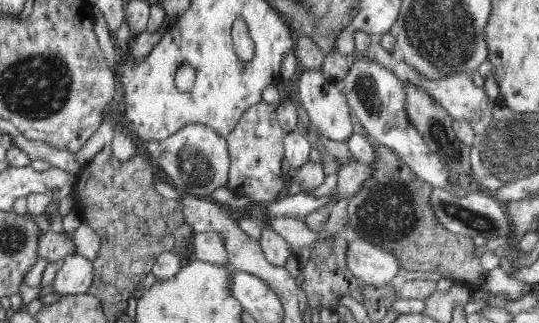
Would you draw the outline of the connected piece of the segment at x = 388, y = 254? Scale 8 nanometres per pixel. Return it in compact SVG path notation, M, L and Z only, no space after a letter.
M357 238L347 245L347 263L353 275L369 285L390 285L397 277L400 261L391 250Z

